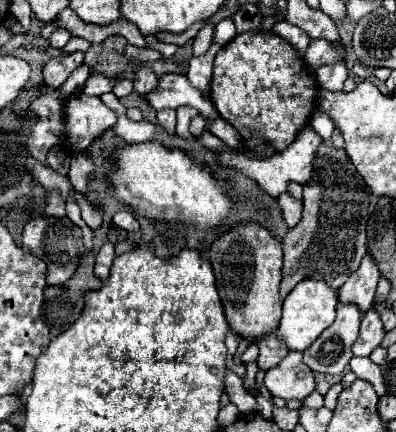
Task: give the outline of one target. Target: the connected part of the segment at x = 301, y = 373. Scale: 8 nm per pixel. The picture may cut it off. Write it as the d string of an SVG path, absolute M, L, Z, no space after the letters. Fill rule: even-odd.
M290 352L276 368L266 372L264 386L282 400L304 400L314 390L314 374L302 362L300 352Z

